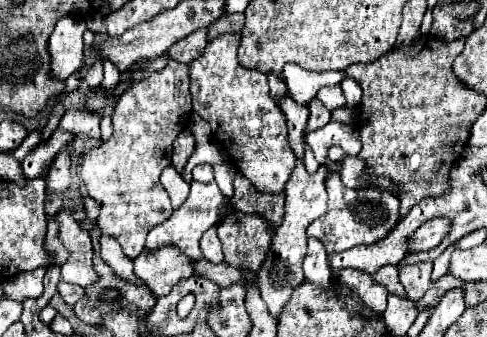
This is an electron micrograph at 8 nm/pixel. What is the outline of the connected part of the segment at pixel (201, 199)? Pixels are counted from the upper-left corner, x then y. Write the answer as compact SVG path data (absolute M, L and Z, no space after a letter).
M215 181L209 182L209 184L201 184L201 182L193 182L191 186L191 194L189 198L185 200L185 204L175 210L169 220L165 220L163 224L155 226L151 232L149 232L149 238L147 238L147 244L145 248L147 250L155 250L155 248L161 248L165 244L173 244L177 246L185 256L189 256L191 260L203 260L203 254L201 254L201 248L199 248L199 240L201 236L219 220L221 216L221 208L227 204L229 200L225 200L221 194L219 194L219 188Z

